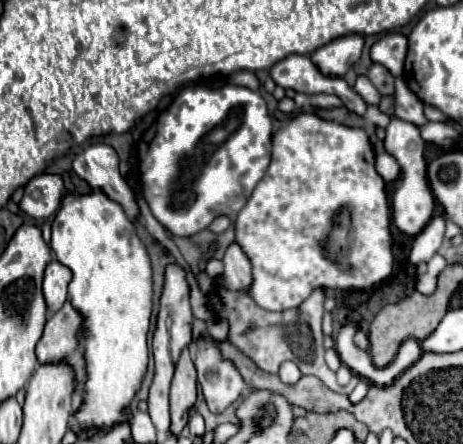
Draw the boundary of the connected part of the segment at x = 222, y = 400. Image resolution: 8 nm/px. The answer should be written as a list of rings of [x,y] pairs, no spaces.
[[[197,342],[193,362],[197,368],[197,380],[203,390],[203,398],[213,414],[227,410],[245,392],[245,382],[235,366],[223,360],[211,342]]]

